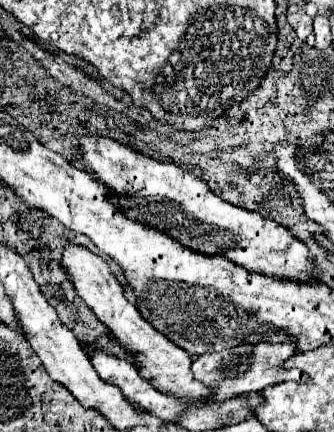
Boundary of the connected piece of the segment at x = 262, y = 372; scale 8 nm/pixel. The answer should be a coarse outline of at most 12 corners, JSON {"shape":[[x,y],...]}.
{"shape":[[294,342],[240,344],[198,356],[214,402],[306,374],[282,364]]}

